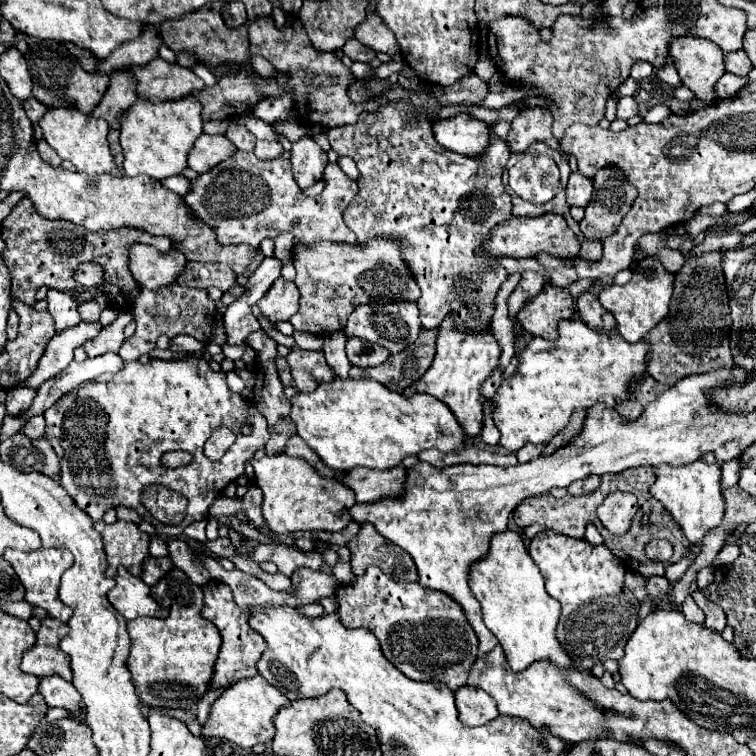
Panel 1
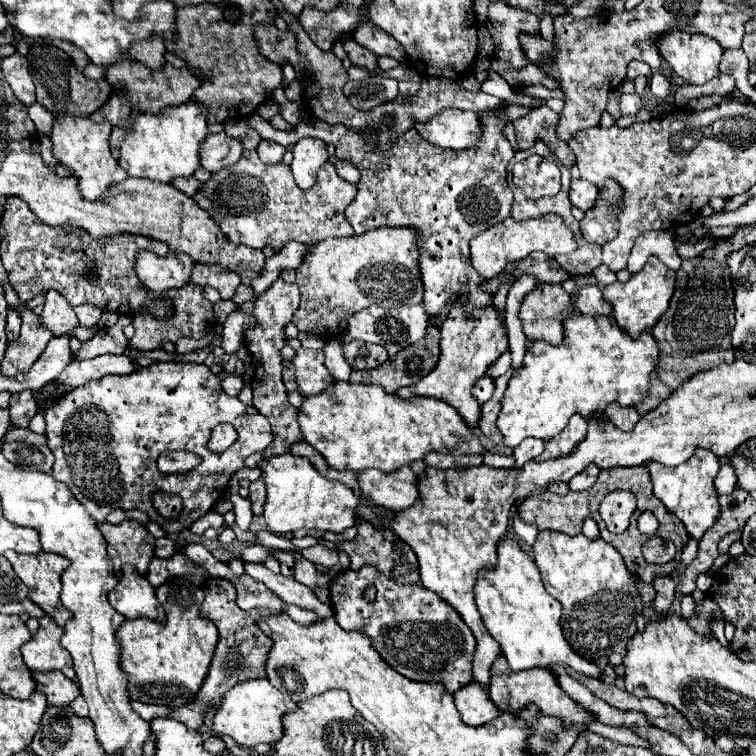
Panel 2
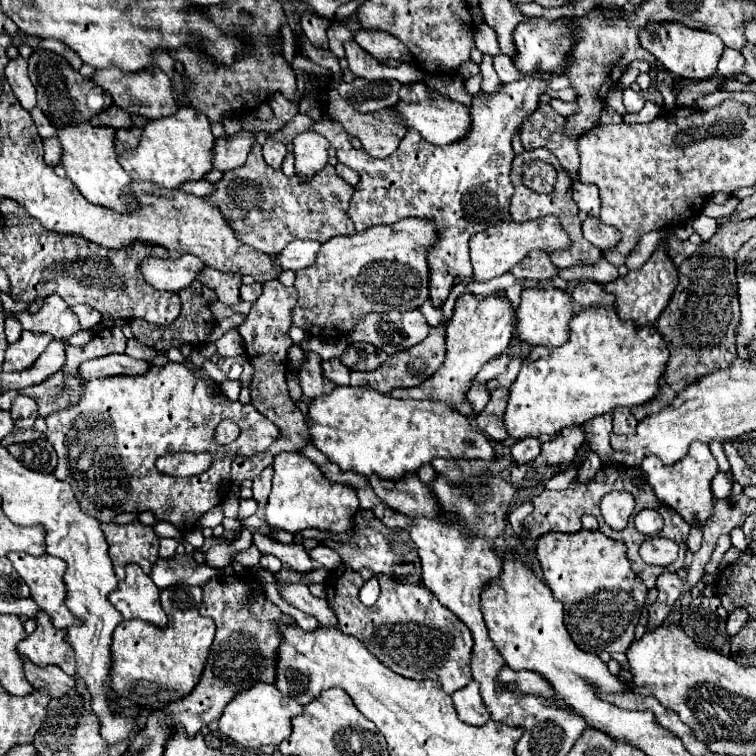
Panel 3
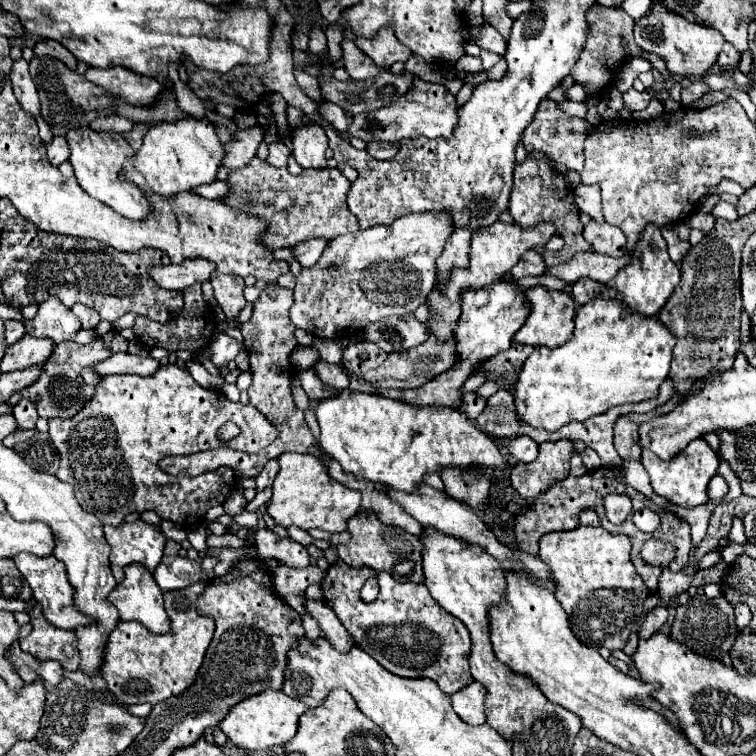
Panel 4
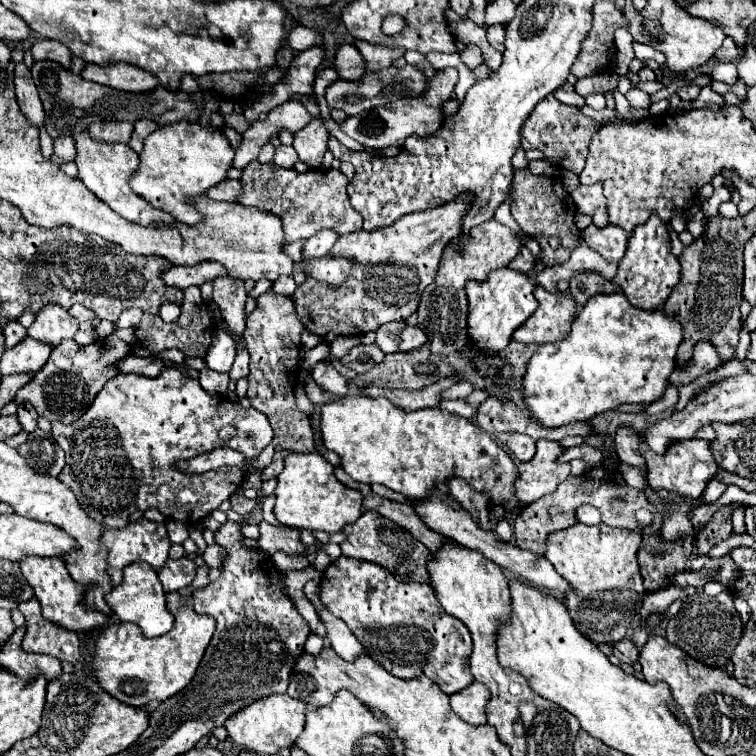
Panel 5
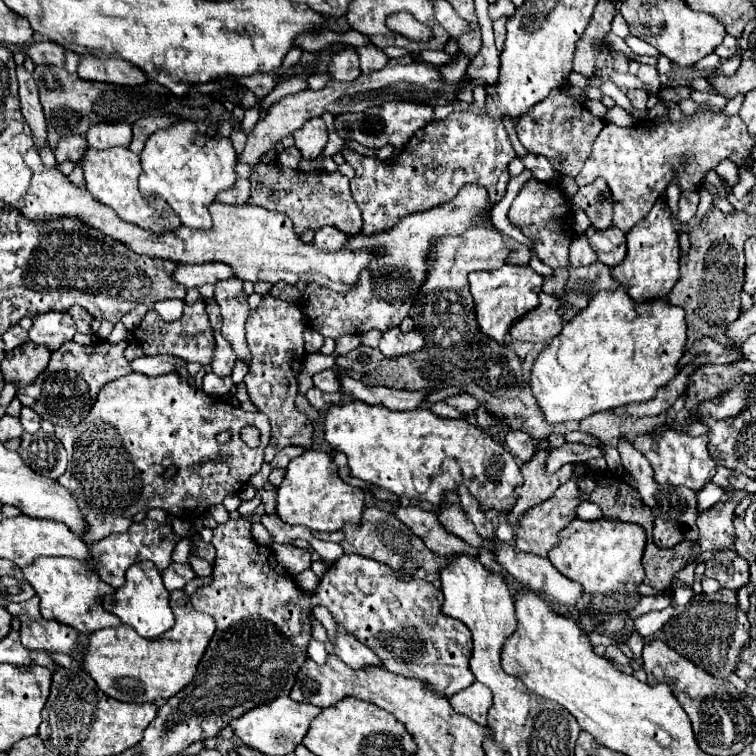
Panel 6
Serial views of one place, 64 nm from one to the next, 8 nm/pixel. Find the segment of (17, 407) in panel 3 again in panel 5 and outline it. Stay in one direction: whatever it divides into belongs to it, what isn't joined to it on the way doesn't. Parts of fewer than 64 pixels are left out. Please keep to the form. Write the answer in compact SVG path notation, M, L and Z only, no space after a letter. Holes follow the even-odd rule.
M20 404L18 406L18 420L20 420L20 424L22 424L22 428L26 430L26 432L34 432L36 430L36 422L38 422L38 414L36 414L36 410L30 406L30 404Z

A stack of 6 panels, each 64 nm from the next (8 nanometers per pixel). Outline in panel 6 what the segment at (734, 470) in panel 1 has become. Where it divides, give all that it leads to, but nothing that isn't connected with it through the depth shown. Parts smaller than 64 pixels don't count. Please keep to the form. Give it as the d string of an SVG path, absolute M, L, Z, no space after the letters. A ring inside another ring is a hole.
M706 484L700 492L696 492L698 496L698 512L704 512L708 508L712 508L720 498L722 498L724 490L722 488L716 488L716 484Z

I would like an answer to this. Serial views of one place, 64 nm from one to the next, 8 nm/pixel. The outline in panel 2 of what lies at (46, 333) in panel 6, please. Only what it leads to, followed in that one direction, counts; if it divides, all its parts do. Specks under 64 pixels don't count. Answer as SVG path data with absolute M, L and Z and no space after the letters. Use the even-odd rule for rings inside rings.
M50 290L40 314L40 324L46 326L54 336L66 336L78 326L78 318L66 298L56 290Z

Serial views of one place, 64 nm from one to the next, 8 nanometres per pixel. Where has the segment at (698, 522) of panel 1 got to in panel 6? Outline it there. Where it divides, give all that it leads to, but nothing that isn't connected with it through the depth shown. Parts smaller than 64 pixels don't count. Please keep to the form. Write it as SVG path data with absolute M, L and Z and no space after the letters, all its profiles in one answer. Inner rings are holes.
M668 424L654 428L648 434L642 434L634 440L634 446L648 458L648 462L652 464L654 470L654 480L658 484L672 484L672 486L688 486L692 490L700 490L702 486L706 486L714 472L716 472L716 464L710 458L708 450L708 436L688 436L682 432L672 430Z

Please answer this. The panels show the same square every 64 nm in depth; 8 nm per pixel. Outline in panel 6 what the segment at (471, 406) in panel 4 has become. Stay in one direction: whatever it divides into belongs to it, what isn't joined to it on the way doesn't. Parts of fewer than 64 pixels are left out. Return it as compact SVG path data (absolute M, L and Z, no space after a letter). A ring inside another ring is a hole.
M436 402L436 404L432 404L430 410L432 410L434 414L438 414L440 418L462 418L462 416L464 416L462 412L458 412L456 408L448 406L446 402Z

